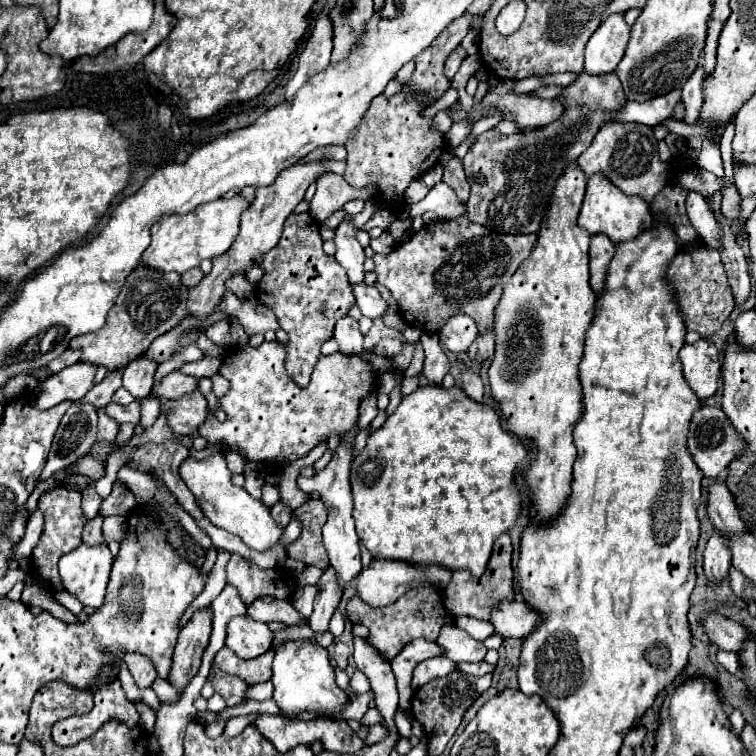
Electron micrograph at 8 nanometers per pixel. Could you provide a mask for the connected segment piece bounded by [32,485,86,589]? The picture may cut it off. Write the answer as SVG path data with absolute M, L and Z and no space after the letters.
M58 485L56 489L52 489L40 497L38 507L44 513L44 531L32 553L32 563L34 563L32 573L40 575L54 589L62 589L60 575L58 575L58 559L82 543L80 533L86 525L86 517L82 515L82 507L80 507L80 493L74 489L66 489L64 485Z

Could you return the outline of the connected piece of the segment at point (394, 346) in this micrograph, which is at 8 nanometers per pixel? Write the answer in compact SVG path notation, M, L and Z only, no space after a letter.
M380 339L376 345L374 345L374 349L372 349L376 355L382 355L382 357L392 357L392 355L396 355L396 353L400 353L402 351L402 341L398 341L398 339Z

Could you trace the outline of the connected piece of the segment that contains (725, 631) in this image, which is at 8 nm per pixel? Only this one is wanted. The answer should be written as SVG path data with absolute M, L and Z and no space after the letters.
M710 613L704 617L704 629L708 633L710 643L718 645L724 651L734 651L734 653L740 653L744 641L750 637L744 625L718 613Z

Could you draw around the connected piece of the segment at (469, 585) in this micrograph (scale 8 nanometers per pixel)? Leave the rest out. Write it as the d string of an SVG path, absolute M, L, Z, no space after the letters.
M504 533L504 535L500 535L494 541L494 551L492 551L492 557L490 557L488 567L482 573L482 577L476 579L468 571L454 571L452 573L452 579L450 579L450 583L446 585L446 591L444 591L446 593L446 597L444 597L446 609L454 617L468 615L468 617L476 617L476 619L488 621L490 609L494 609L504 599L508 599L508 601L514 599L514 583L512 583L510 559L512 559L512 541L510 541L510 535Z

